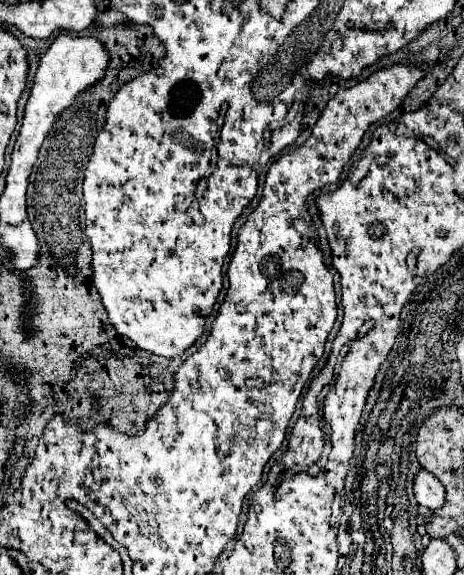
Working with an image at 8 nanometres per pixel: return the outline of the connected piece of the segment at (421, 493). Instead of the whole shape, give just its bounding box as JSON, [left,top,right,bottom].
[413,469,445,511]

